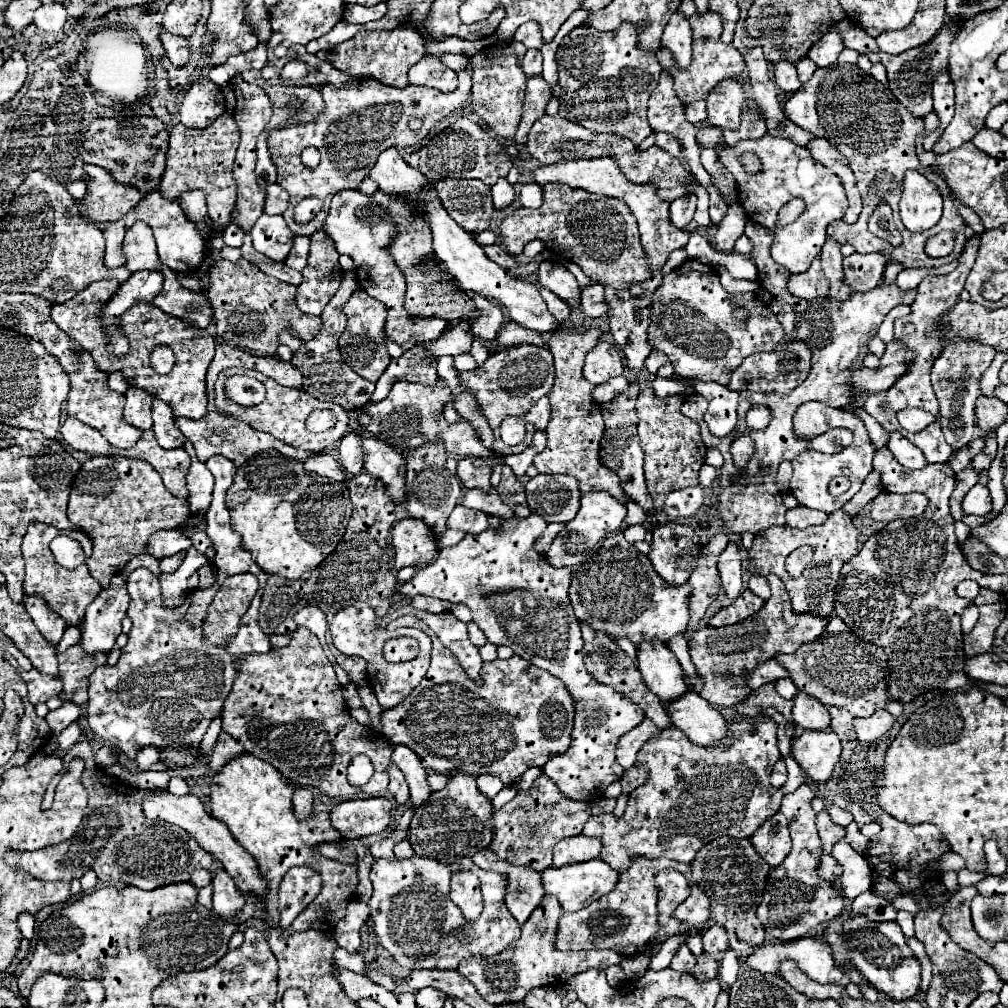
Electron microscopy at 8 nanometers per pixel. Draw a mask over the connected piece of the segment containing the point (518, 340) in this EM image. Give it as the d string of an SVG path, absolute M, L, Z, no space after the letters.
M510 322L508 326L504 326L498 334L498 338L492 342L498 348L504 348L504 346L518 346L518 344L536 344L536 346L544 346L544 340L538 332L534 330L526 330L522 328L520 324L516 322Z

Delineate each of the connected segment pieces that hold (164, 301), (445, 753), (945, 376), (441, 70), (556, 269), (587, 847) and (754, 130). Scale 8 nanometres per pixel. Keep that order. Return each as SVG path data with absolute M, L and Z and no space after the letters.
M166 268L166 282L162 292L152 300L162 312L184 320L196 328L208 328L214 316L214 310L204 292L190 292L178 282L178 274Z
M416 616L396 618L400 626L416 626L432 638L432 664L418 688L392 710L384 710L384 736L396 746L404 744L420 756L426 768L438 772L496 774L506 786L514 784L528 768L542 768L552 756L570 746L574 724L574 702L556 676L512 656L482 666L482 688L474 684L456 656Z
M948 344L942 356L932 366L932 386L940 402L940 426L946 436L946 442L960 450L964 448L974 434L976 418L974 418L974 402L980 396L980 376L986 372L996 352L992 348L984 348L982 344Z
M428 54L408 70L408 80L412 86L430 86L440 92L454 92L458 88L456 72L446 68L436 56Z
M544 260L538 268L538 282L560 296L570 308L580 308L580 288L572 272L560 262Z
M572 836L566 840L560 840L554 848L554 868L566 866L566 864L576 864L576 862L586 862L592 860L600 854L602 842L598 838L588 838L588 836Z
M750 106L748 110L742 112L742 124L740 124L740 130L738 132L724 132L724 138L726 138L726 144L728 146L734 146L738 140L756 140L756 138L762 138L766 134L766 118L764 114Z

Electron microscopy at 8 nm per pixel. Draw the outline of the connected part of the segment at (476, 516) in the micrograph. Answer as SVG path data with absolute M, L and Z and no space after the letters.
M458 504L448 520L448 528L458 528L464 530L468 534L480 534L486 530L486 514L478 512L478 510L470 510L462 504Z

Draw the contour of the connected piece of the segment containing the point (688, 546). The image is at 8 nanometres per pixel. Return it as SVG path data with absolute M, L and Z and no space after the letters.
M664 522L652 530L651 550L648 558L652 560L656 572L670 584L686 584L690 572L694 570L694 560L698 560L700 538L690 526L678 522Z

